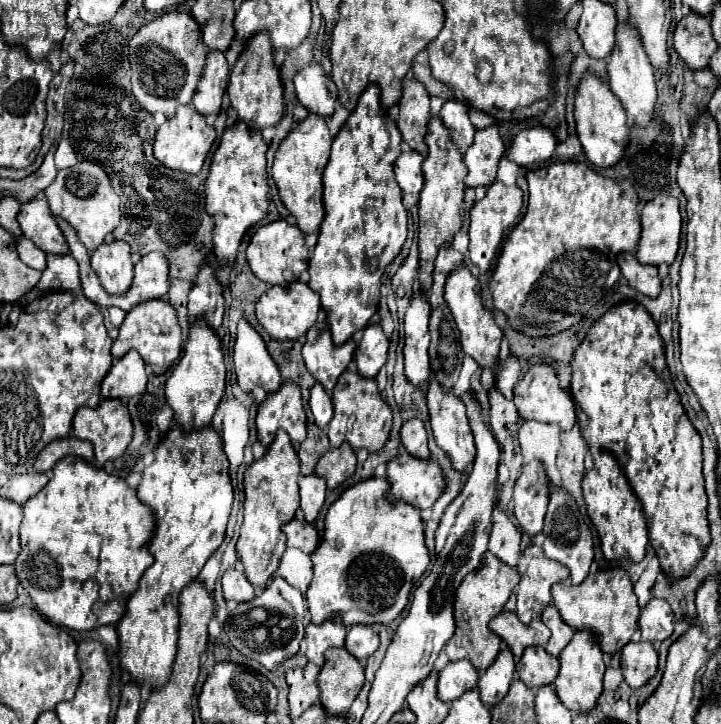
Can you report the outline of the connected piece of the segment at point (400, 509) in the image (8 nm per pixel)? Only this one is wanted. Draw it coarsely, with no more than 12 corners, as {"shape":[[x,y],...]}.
{"shape":[[348,486],[310,556],[314,624],[366,660],[430,564],[420,510]]}

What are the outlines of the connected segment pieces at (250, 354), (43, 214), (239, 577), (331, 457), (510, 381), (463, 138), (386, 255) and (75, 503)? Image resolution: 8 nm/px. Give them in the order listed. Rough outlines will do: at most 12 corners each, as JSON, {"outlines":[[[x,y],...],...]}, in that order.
{"outlines":[[[238,322],[232,362],[246,392],[282,384],[262,336]],[[44,198],[18,212],[24,238],[48,254],[68,254]],[[228,568],[222,576],[226,600],[246,602],[256,596],[242,568]],[[346,442],[326,452],[316,474],[328,488],[356,470],[356,454]],[[518,358],[500,364],[496,388],[508,400],[522,376]],[[448,100],[440,110],[454,144],[466,150],[476,134],[468,102]],[[366,88],[332,142],[308,268],[324,324],[302,358],[326,392],[407,238],[396,122]],[[66,456],[24,504],[18,580],[56,626],[116,624],[152,508]]]}

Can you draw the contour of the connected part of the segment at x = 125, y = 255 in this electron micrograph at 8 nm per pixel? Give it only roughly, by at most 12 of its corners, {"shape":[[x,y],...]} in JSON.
{"shape":[[104,242],[92,270],[108,294],[130,290],[130,246]]}

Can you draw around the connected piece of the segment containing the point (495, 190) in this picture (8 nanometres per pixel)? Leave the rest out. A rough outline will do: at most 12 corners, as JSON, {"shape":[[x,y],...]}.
{"shape":[[496,180],[472,206],[468,258],[490,270],[522,218],[522,190]]}

